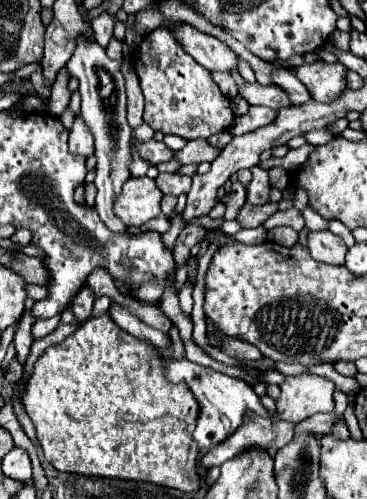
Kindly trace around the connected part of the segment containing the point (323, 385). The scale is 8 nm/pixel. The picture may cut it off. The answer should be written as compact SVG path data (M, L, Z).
M293 375L285 377L279 385L281 395L275 401L279 417L291 423L299 423L315 413L325 413L333 409L333 381L319 375Z

